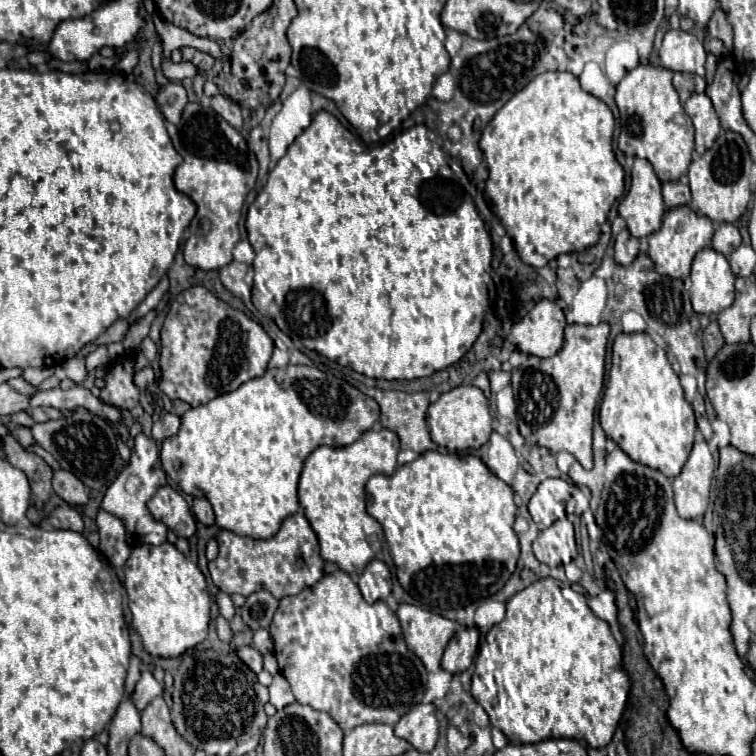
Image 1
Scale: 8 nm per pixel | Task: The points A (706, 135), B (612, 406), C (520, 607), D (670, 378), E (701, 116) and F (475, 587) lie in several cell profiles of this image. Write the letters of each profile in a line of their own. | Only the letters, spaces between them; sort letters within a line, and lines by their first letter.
A E
B D
C
F

